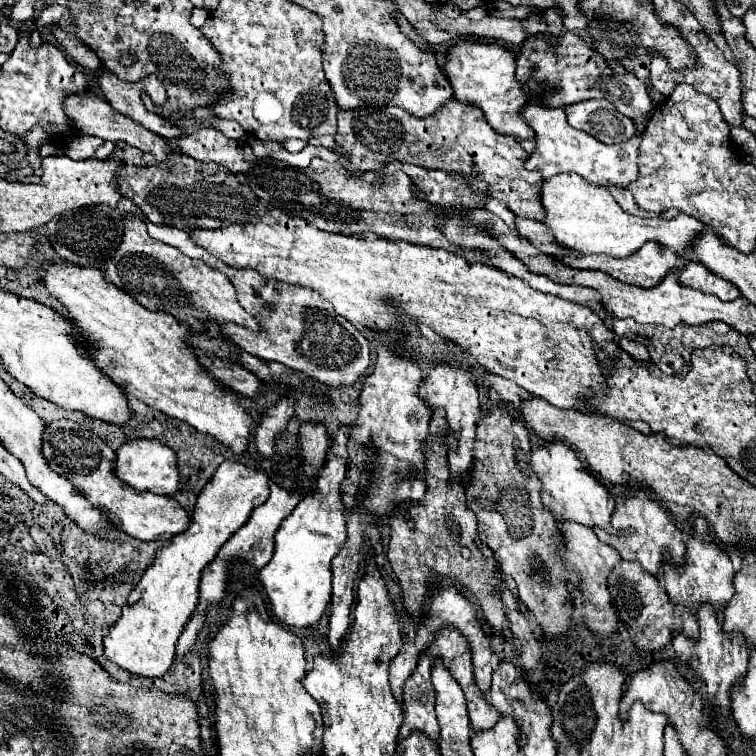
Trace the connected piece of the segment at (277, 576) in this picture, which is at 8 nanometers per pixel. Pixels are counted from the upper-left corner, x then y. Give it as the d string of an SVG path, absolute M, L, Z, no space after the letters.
M330 454L326 458L326 466L320 472L320 478L316 482L316 490L312 496L306 496L300 500L300 504L292 510L292 514L282 522L282 528L278 528L276 538L274 538L274 556L272 560L260 570L260 582L272 602L272 612L276 618L290 626L290 628L308 628L314 626L320 616L324 614L326 606L330 604L332 598L332 568L330 562L332 558L340 552L344 540L346 540L346 514L344 514L344 504L342 504L342 486L344 480L344 460L336 458Z

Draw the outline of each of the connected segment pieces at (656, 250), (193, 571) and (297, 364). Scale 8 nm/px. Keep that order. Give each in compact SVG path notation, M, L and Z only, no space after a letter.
M648 242L648 244L644 244L644 248L636 250L632 256L626 256L626 258L614 258L614 256L606 256L606 254L596 254L596 256L578 254L578 256L574 256L574 254L570 254L570 250L562 250L562 254L556 254L556 258L560 262L568 264L570 268L576 268L576 270L600 270L600 272L610 274L616 280L622 280L622 282L634 284L634 286L642 286L642 288L650 288L650 286L660 284L668 270L672 270L674 266L676 268L684 266L684 260L680 256L676 256L676 252L672 252L670 248L660 246L658 242Z
M226 460L218 466L212 480L204 486L204 490L198 496L196 508L192 512L190 528L182 534L176 534L176 538L172 538L172 542L168 546L164 546L156 552L154 564L144 572L138 586L128 596L128 602L122 606L122 616L106 634L104 652L110 658L110 662L116 662L120 668L124 668L132 674L138 674L142 678L158 678L168 672L168 668L174 662L174 650L176 650L178 636L182 634L186 622L190 620L190 616L198 604L198 584L200 584L202 568L216 558L222 544L238 528L242 528L246 524L250 512L256 506L264 504L266 498L268 498L268 476L264 470L248 468L248 466L232 462L232 460Z
M146 220L148 232L152 238L162 240L164 244L170 244L178 248L180 252L200 258L208 266L222 270L230 282L234 284L238 292L238 302L242 308L252 312L262 322L262 332L248 332L246 328L236 328L234 324L224 324L222 330L228 334L234 344L238 344L244 352L266 360L266 362L280 362L292 370L298 370L326 386L352 386L356 384L370 366L370 346L368 340L362 336L358 328L354 328L348 320L340 318L332 304L324 300L318 292L302 286L290 286L290 284L276 284L276 280L264 280L260 274L248 270L238 270L210 252L206 252L202 246L194 244L188 232L182 232L178 228L164 228L154 226Z

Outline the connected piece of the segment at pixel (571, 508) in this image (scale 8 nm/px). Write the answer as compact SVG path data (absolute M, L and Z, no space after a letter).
M548 442L548 444L534 444L530 466L534 474L542 482L542 504L554 514L558 522L578 522L588 528L604 528L610 534L616 534L616 530L610 524L612 512L616 508L614 498L608 494L608 490L584 468L584 464L578 460L576 452L560 442Z

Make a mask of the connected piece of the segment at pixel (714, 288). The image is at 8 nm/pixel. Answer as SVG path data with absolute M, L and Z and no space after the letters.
M686 262L678 280L684 286L692 286L696 290L716 294L720 300L736 300L740 296L740 290L734 284L718 278L706 266L702 266L700 262Z

